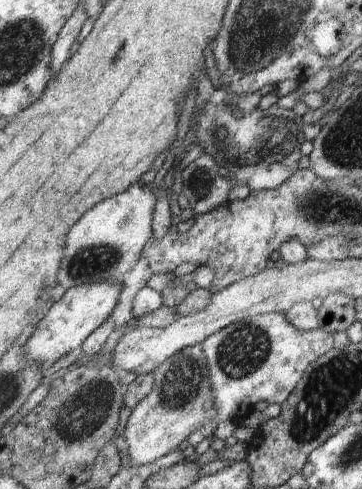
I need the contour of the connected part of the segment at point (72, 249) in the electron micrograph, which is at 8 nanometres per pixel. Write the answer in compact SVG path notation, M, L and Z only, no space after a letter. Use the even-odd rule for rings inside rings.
M139 181L127 191L101 201L89 209L67 233L67 247L57 274L58 284L69 289L89 282L109 281L121 283L123 275L139 261L143 247L153 237L153 211L155 211L156 183Z

